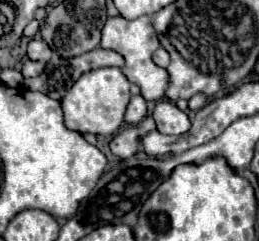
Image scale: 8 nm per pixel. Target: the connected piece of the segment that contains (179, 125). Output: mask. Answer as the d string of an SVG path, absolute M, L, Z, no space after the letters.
M167 100L157 102L153 110L153 118L161 134L185 134L191 128L189 116L181 112L173 102L167 102Z

